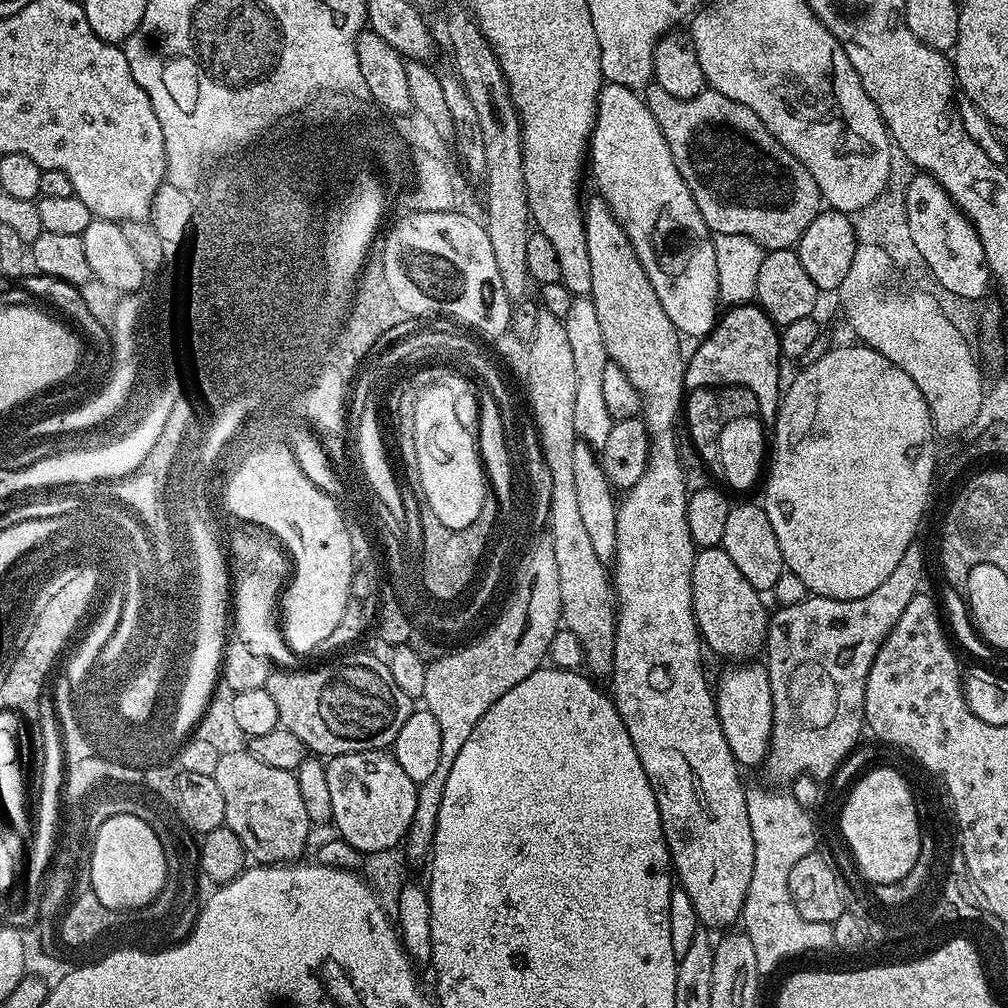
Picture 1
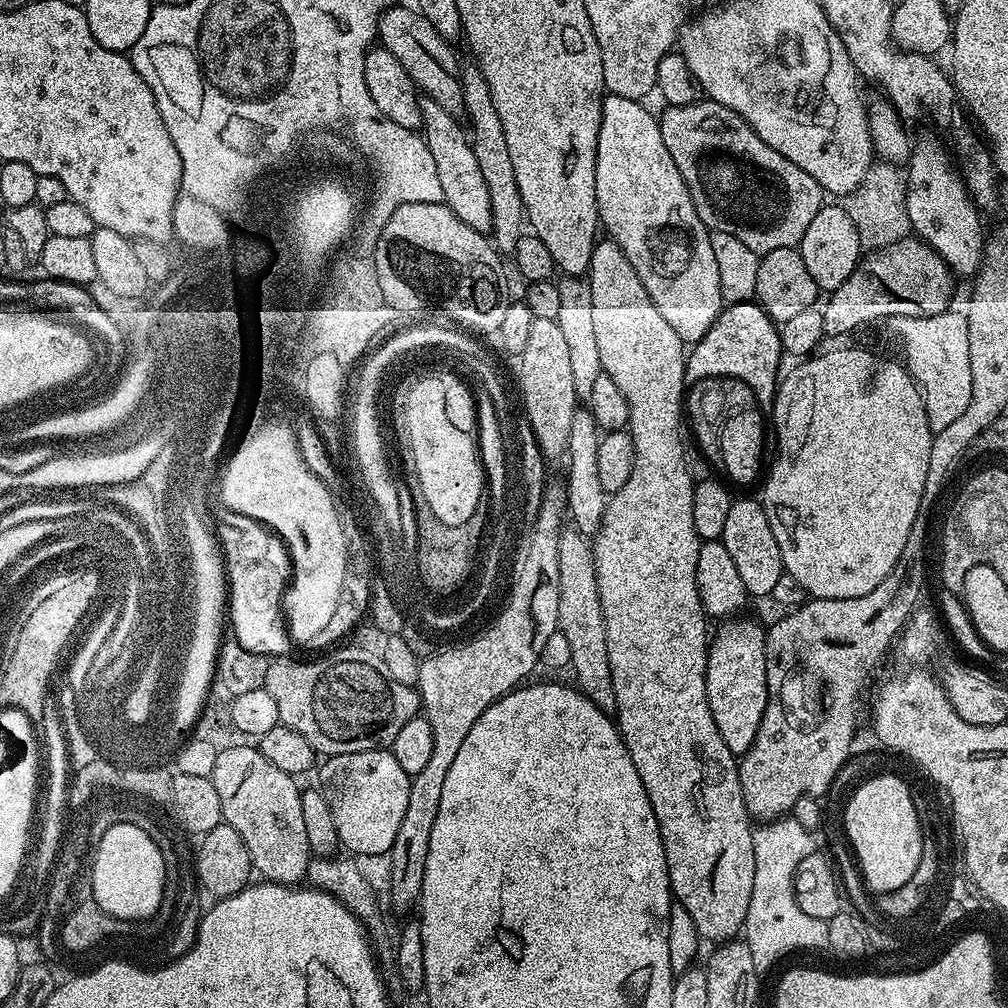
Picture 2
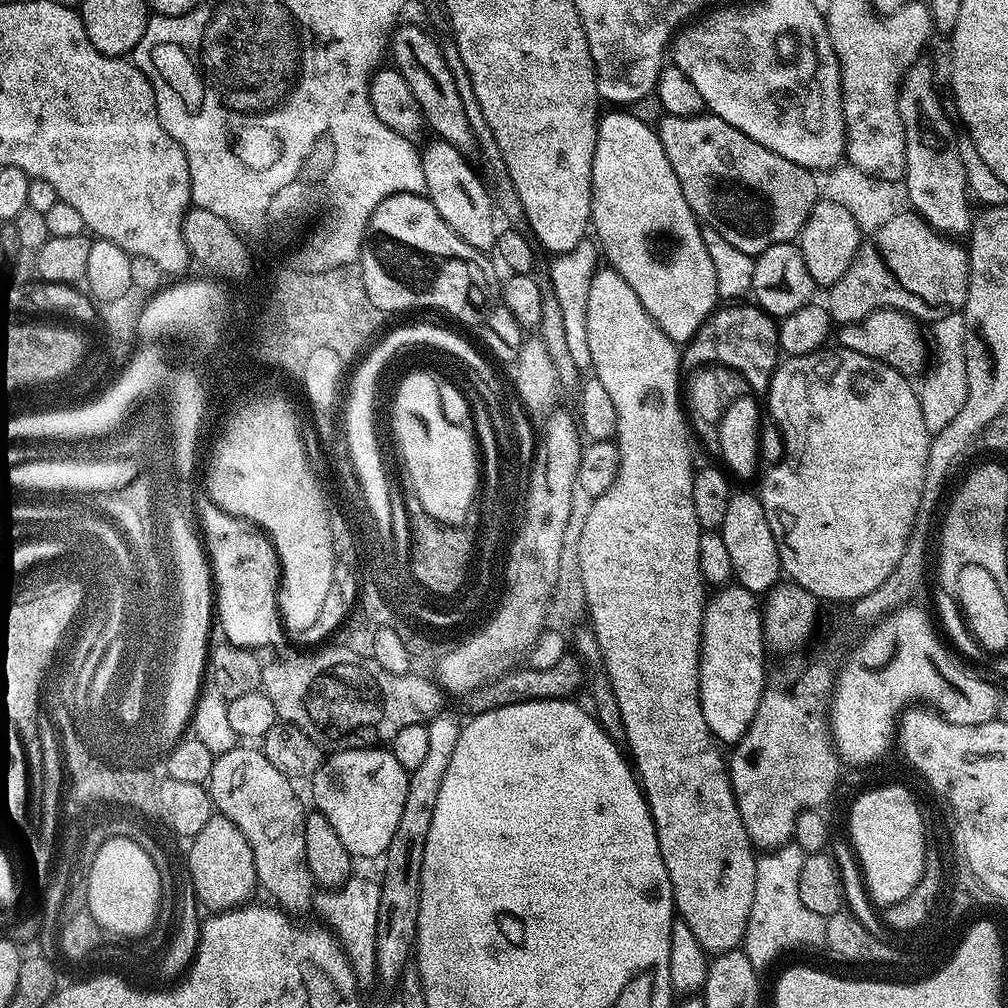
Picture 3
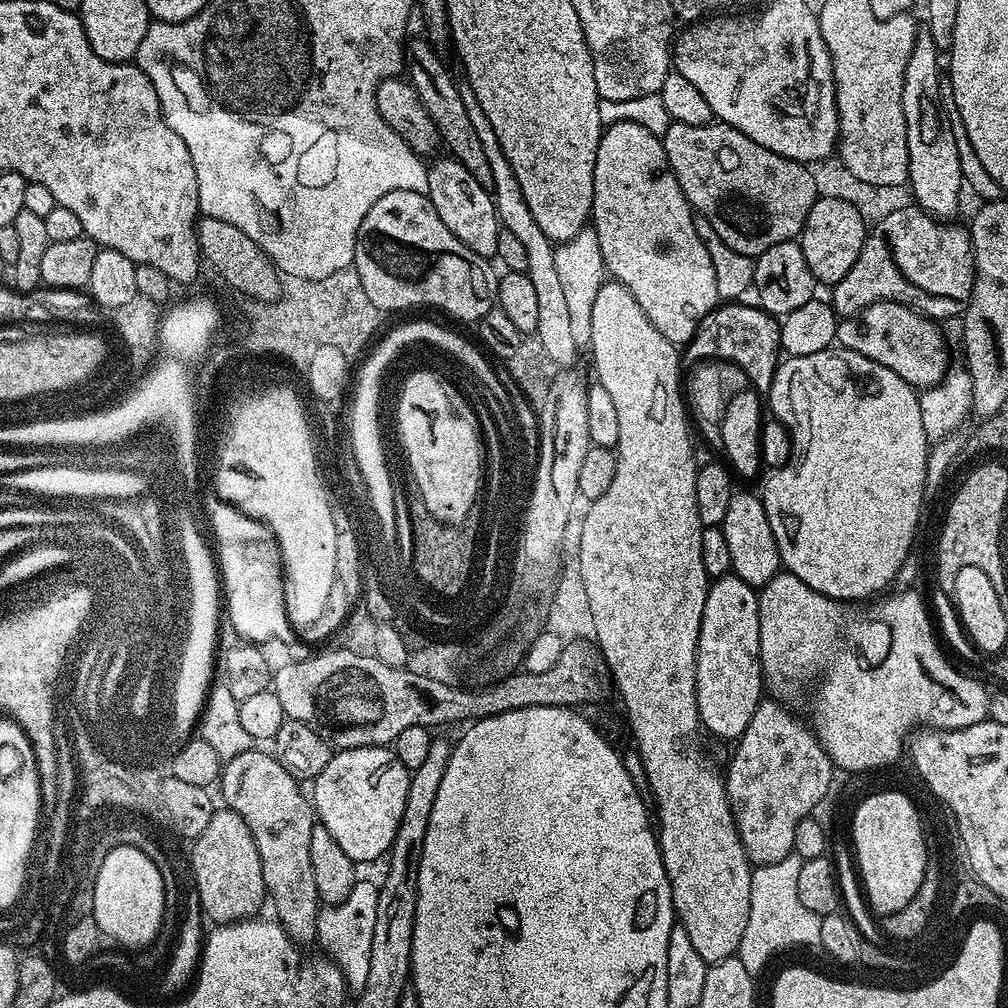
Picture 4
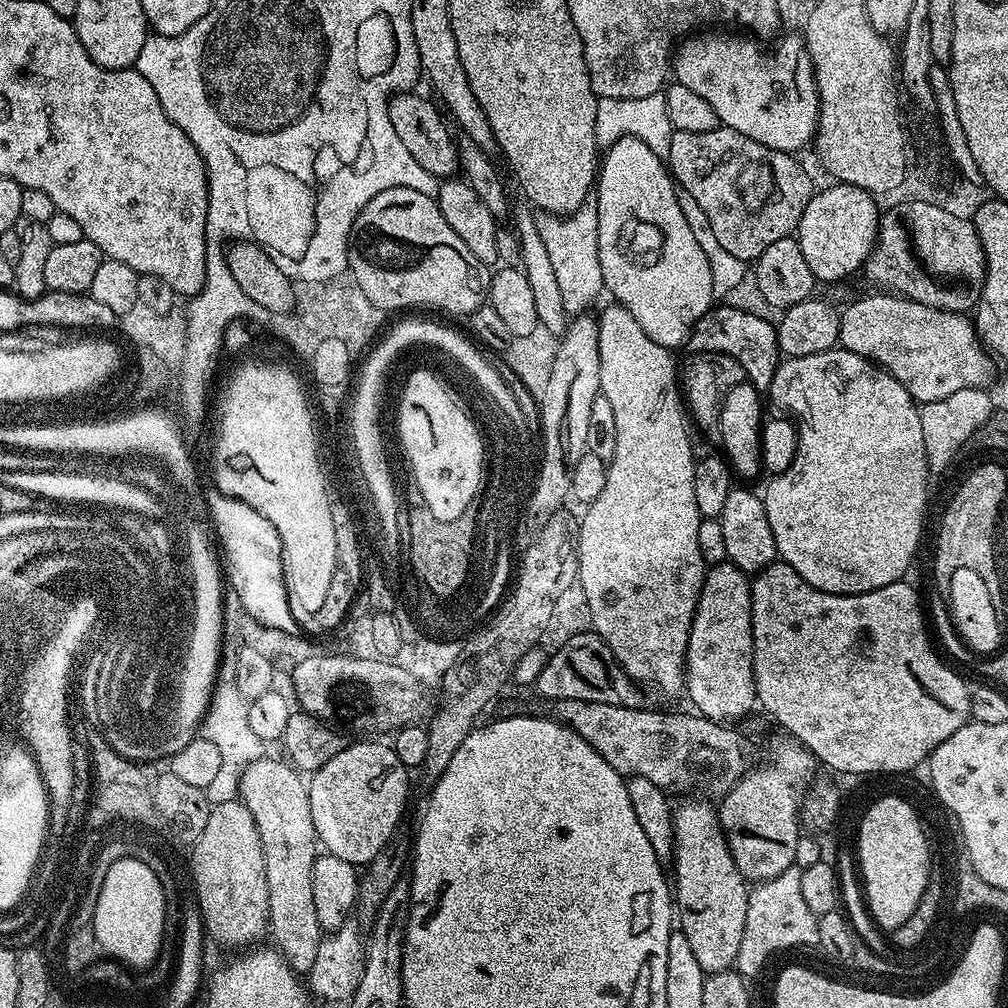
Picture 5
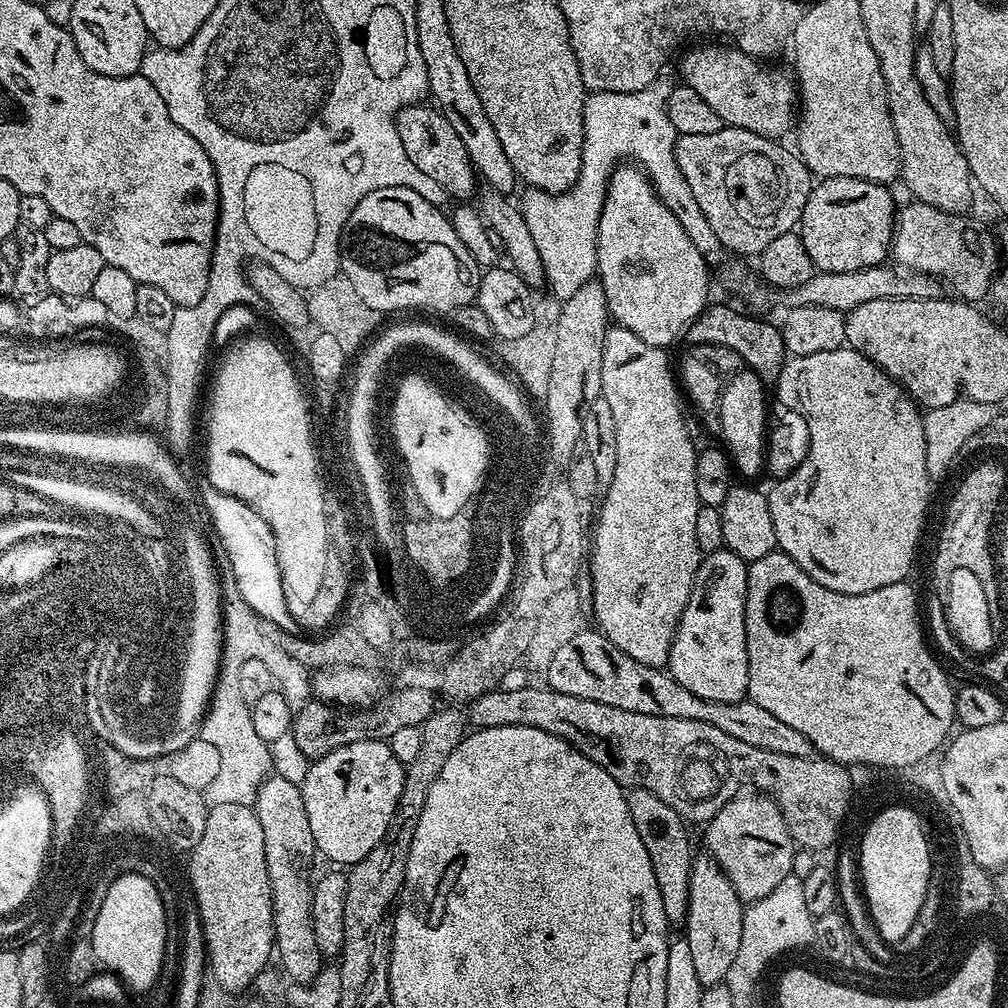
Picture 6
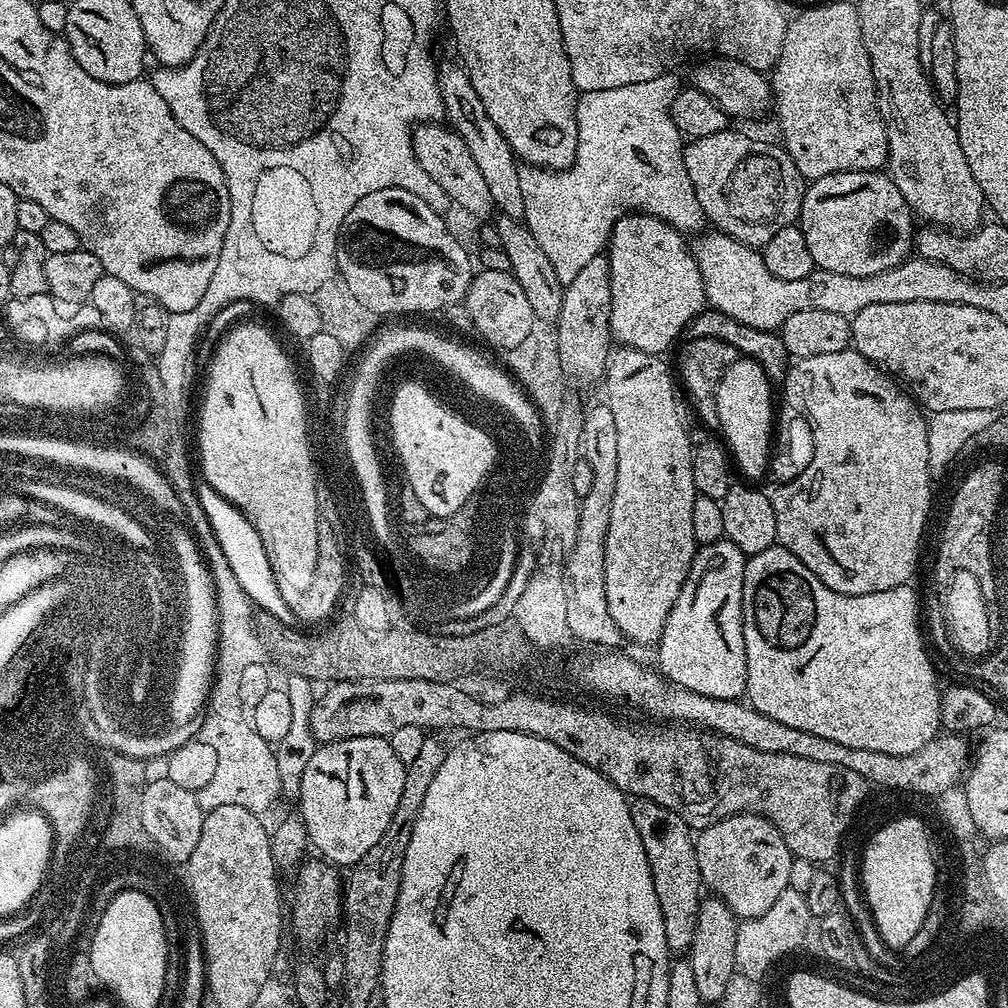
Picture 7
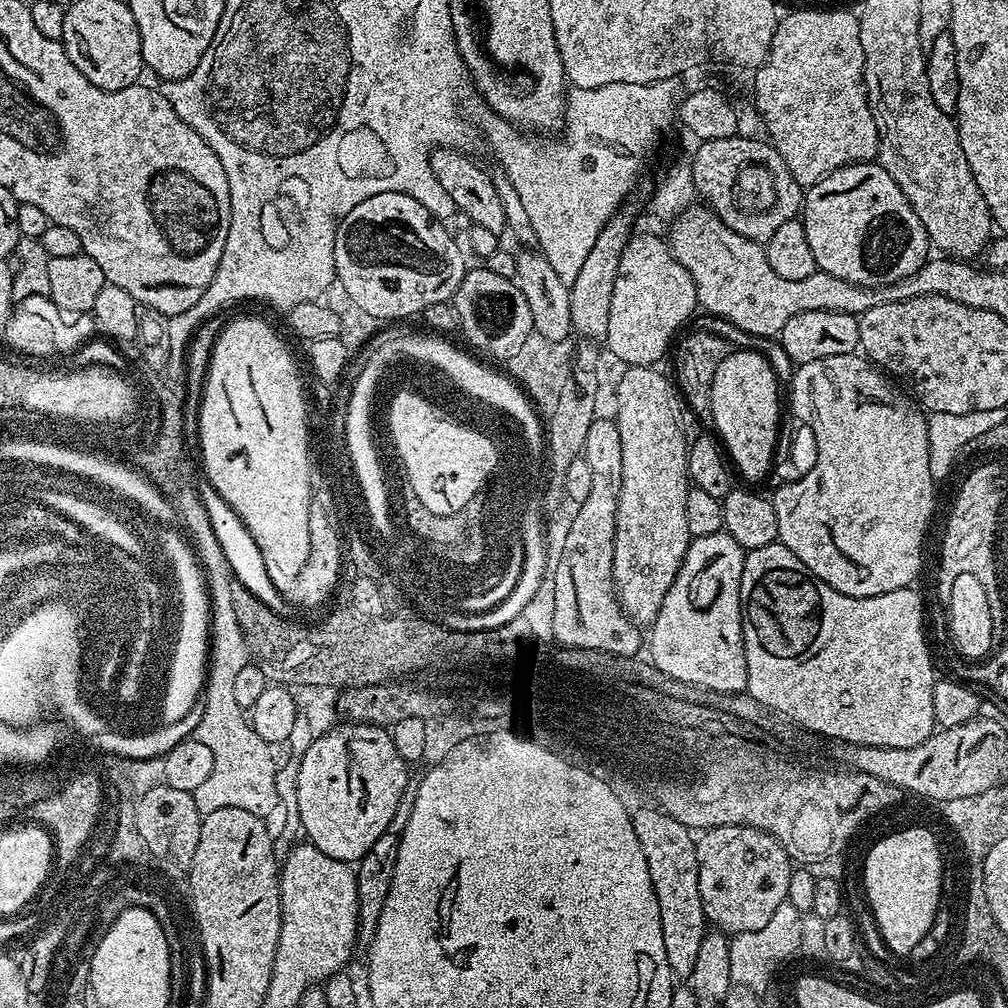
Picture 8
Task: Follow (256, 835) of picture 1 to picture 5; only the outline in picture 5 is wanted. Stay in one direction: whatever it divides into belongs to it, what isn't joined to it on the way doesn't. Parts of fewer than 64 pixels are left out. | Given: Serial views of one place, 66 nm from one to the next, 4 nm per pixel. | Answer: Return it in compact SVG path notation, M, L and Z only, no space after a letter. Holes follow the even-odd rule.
M283 759L256 760L240 778L239 799L250 810L262 838L262 854L266 862L266 890L268 891L268 926L271 943L282 953L284 960L295 971L309 972L318 955L322 929L314 911L313 875L318 855L318 841L314 818L310 818L310 794L305 777Z

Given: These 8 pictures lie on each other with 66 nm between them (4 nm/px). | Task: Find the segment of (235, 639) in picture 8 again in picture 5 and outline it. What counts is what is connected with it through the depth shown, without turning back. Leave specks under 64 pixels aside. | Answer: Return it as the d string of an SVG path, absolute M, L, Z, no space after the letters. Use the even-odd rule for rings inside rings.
M228 658L219 665L211 700L202 719L202 736L214 742L221 755L218 774L215 775L214 782L211 782L206 789L208 801L212 804L237 799L241 776L254 761L265 759L266 756L265 740L258 738L258 734L254 734L254 729L250 727L249 701L244 700L242 694L238 694L238 682L234 682L235 664L233 659Z

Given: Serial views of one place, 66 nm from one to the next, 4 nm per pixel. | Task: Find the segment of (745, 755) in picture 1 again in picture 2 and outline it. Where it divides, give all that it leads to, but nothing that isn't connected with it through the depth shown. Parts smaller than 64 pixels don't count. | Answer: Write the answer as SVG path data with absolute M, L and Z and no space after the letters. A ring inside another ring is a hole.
M734 618L715 629L708 646L708 665L706 666L706 694L710 702L710 714L714 714L714 726L722 734L722 742L730 746L737 758L745 756L762 722L762 714L768 701L766 686L766 654L764 653L765 625L752 620Z

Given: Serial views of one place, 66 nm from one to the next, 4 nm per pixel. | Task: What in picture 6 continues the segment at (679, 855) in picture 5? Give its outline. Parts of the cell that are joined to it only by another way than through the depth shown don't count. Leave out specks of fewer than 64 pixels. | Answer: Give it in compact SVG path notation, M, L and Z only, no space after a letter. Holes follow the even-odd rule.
M711 858L693 859L689 880L689 910L686 919L686 938L694 957L698 982L705 986L720 986L726 974L736 964L738 946L742 942L742 918L745 905L734 890L730 878Z

